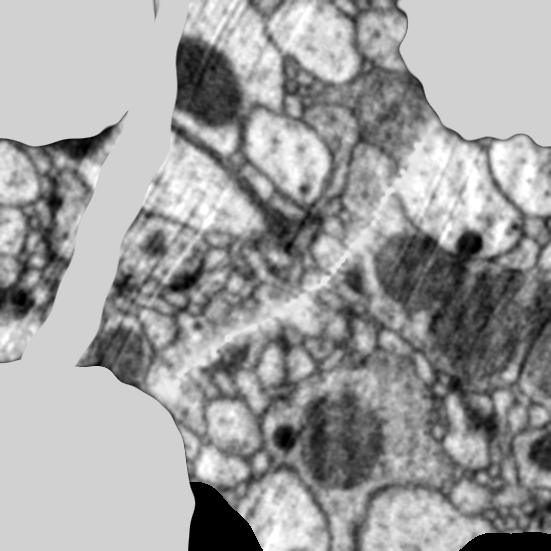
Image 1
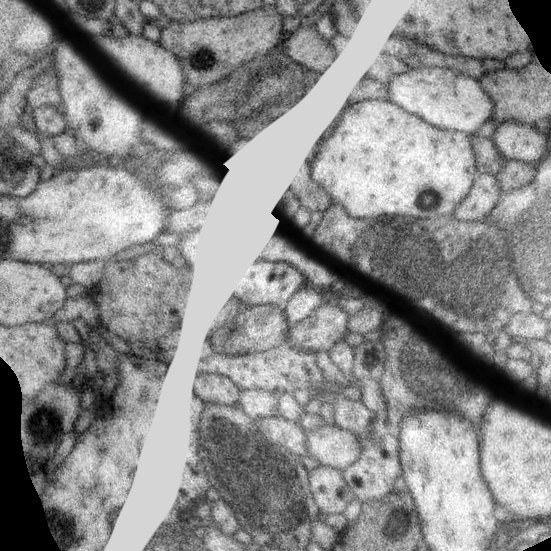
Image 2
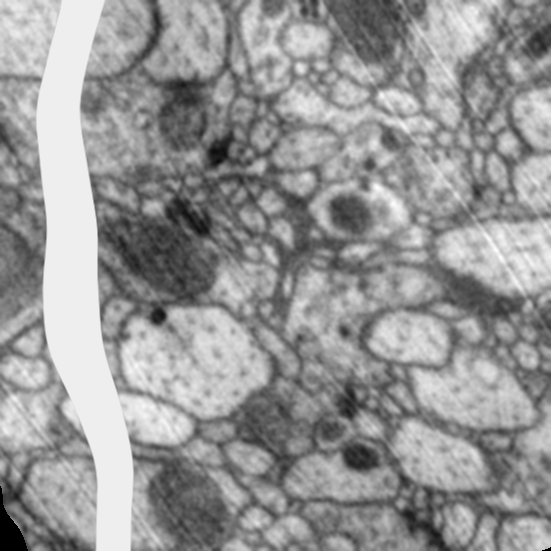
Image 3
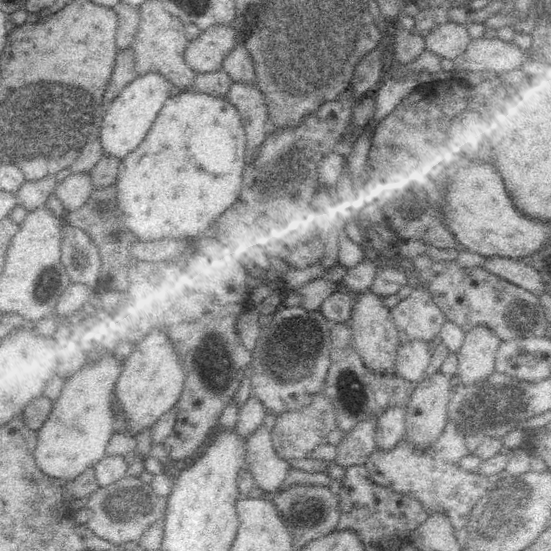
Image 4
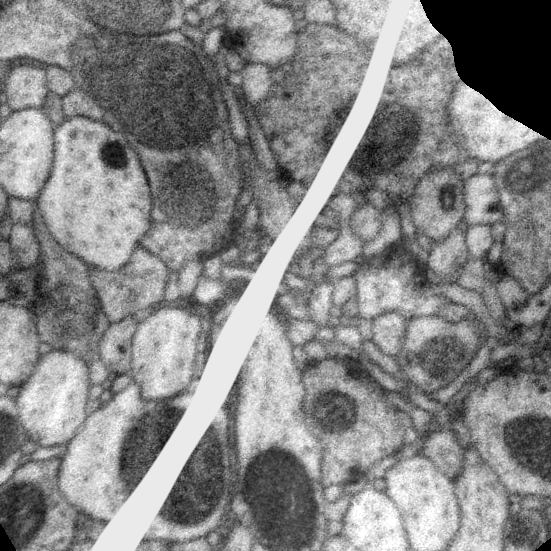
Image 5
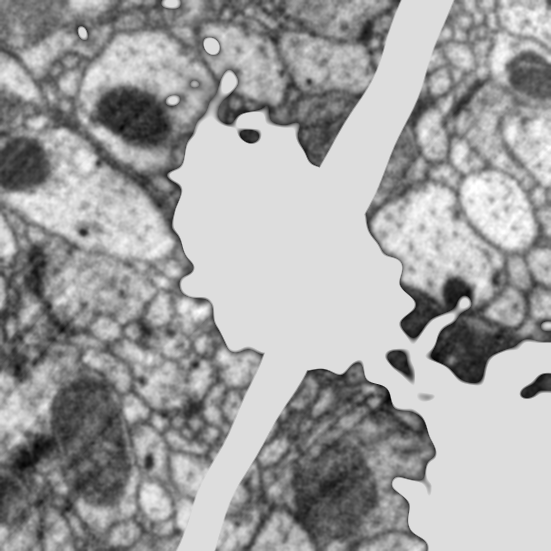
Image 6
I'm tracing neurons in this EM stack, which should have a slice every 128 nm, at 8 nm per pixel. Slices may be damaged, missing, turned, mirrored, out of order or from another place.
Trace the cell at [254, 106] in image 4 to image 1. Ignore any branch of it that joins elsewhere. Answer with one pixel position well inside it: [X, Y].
[522, 257]

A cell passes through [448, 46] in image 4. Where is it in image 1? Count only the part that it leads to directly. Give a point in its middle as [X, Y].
[471, 499]

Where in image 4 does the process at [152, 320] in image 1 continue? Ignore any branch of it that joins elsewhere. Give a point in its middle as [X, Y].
[390, 430]

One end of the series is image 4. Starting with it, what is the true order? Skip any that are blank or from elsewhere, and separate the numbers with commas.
4, 3, 2, 6, 1, 5

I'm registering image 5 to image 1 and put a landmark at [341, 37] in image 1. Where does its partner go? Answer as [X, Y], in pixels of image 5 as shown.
[41, 399]

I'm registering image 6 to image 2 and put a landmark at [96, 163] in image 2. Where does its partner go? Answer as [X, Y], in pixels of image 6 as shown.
[94, 143]

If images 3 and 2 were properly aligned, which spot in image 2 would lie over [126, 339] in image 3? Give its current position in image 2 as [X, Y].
[457, 180]

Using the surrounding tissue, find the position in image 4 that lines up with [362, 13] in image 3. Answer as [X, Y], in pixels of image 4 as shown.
[487, 403]

